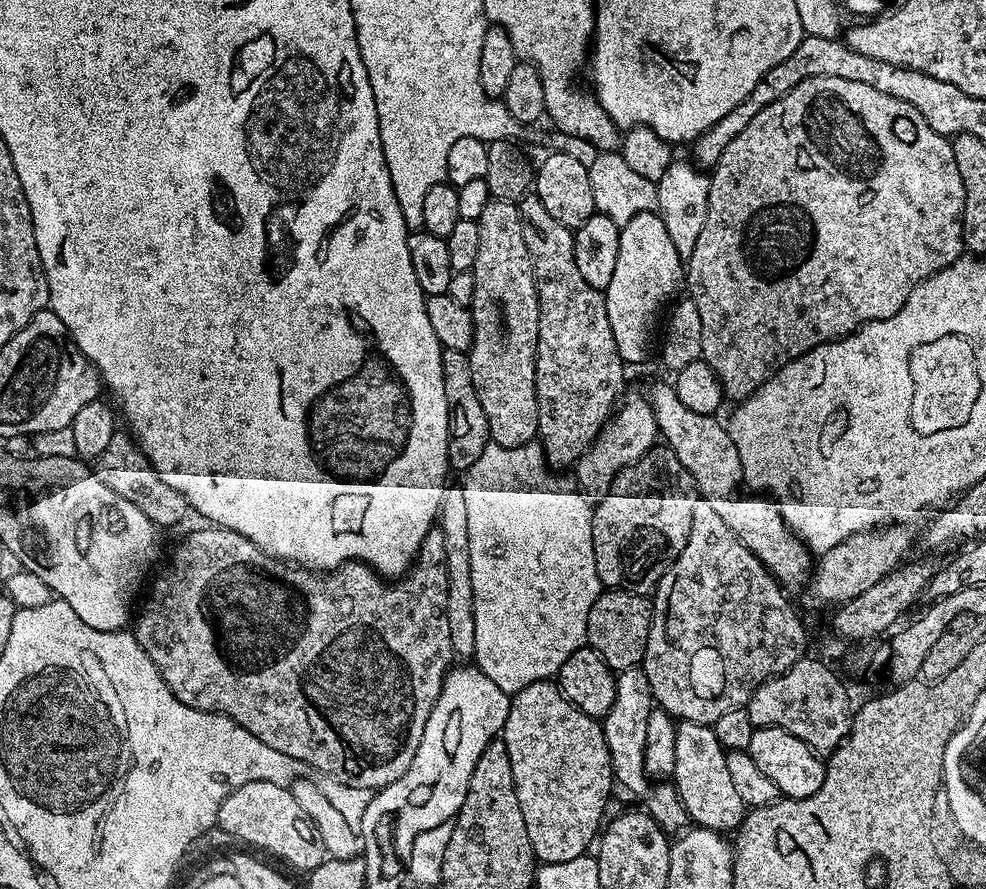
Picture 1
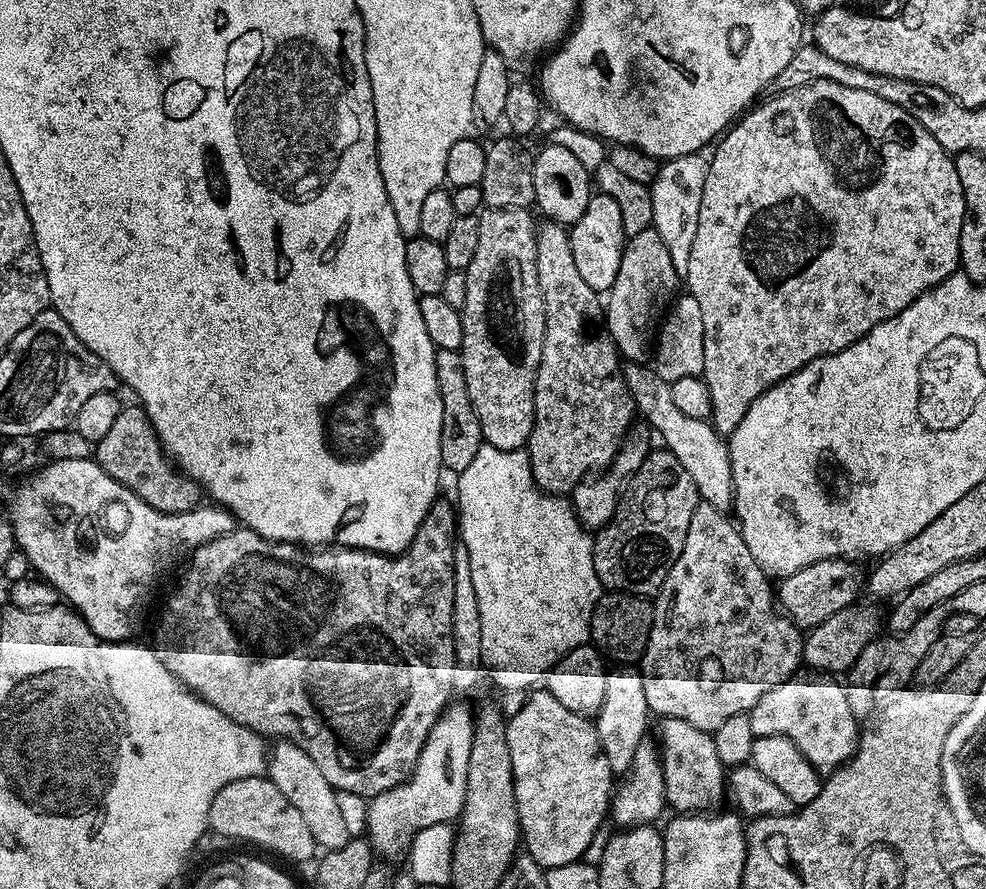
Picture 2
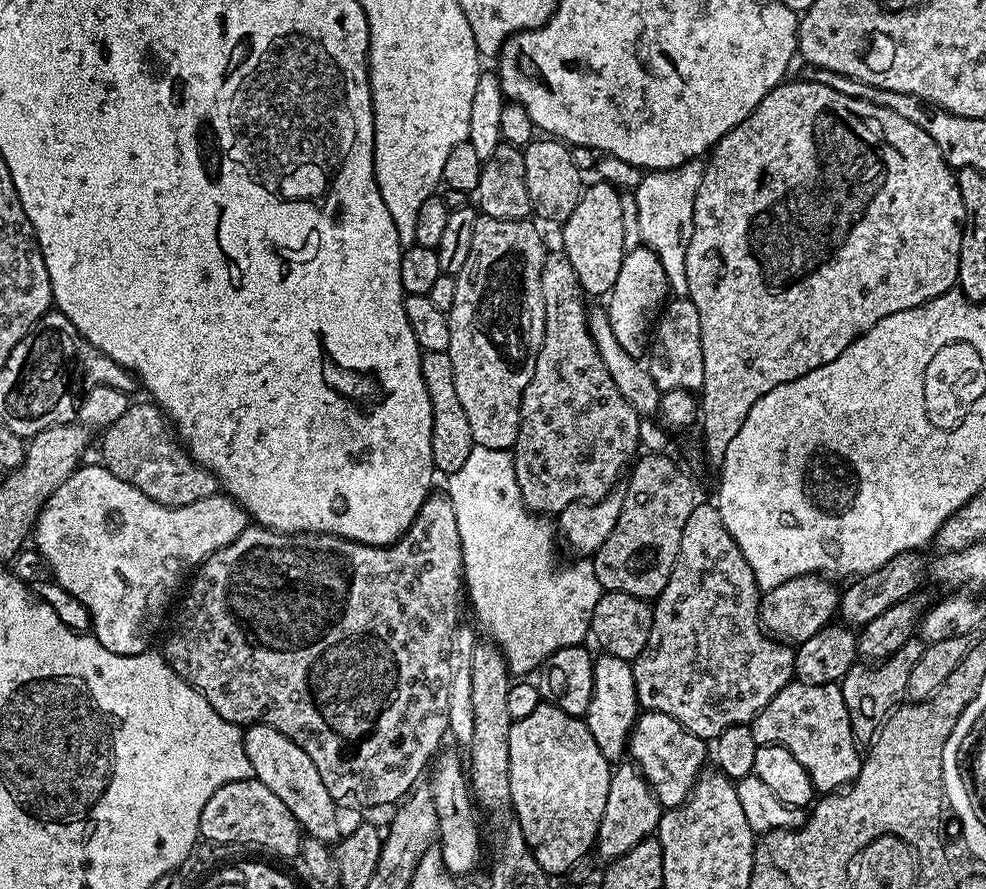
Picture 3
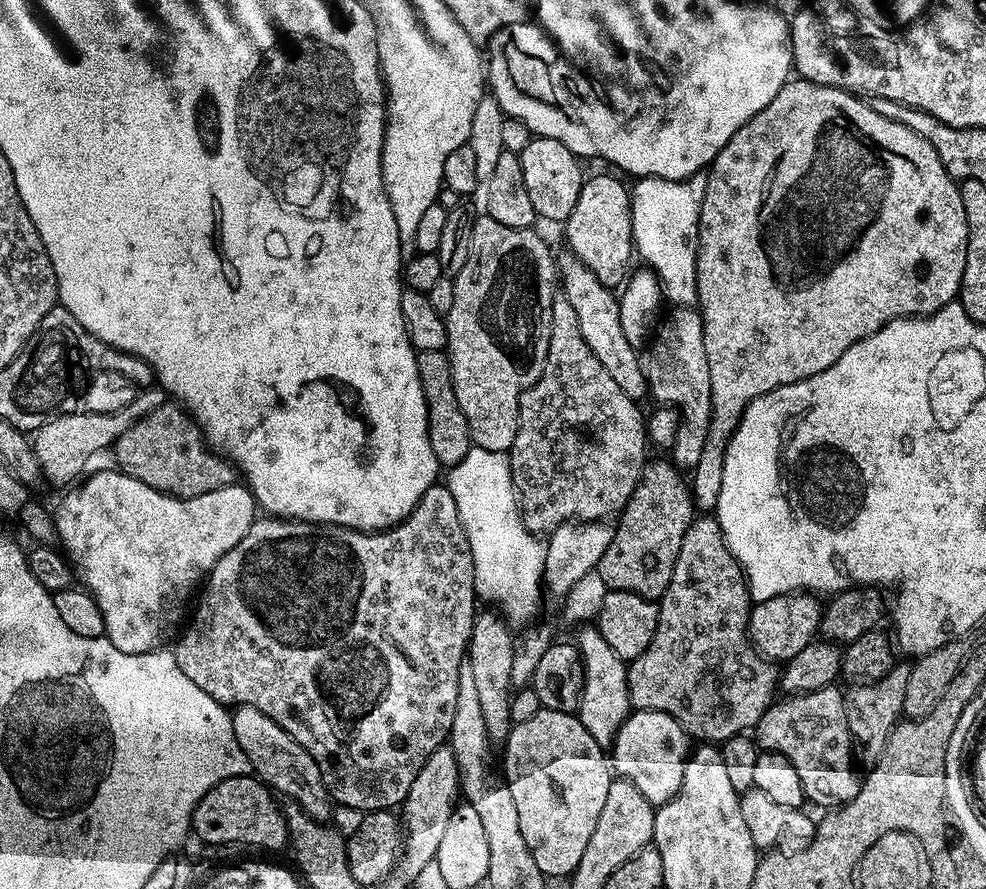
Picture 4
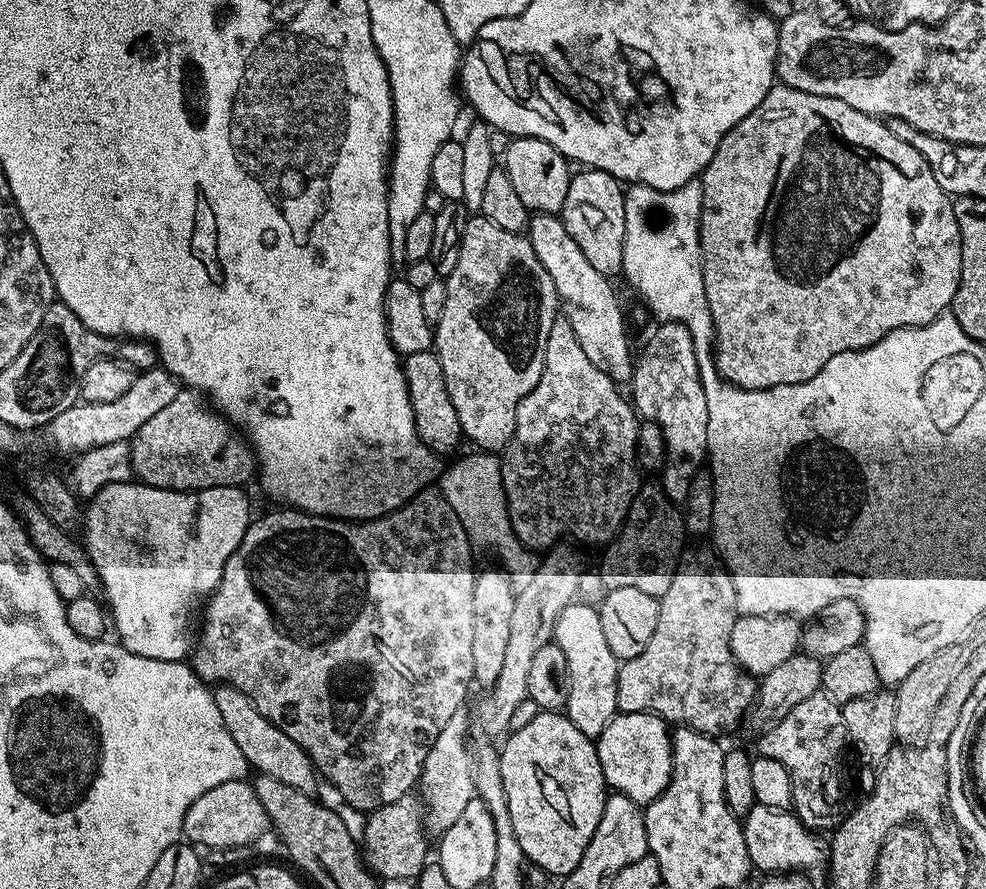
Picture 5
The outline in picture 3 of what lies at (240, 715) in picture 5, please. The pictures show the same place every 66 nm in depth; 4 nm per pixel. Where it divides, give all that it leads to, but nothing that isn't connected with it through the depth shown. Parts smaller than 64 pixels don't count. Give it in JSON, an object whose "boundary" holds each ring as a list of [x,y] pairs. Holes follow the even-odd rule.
{"boundary":[[[249,724],[243,729],[246,758],[250,758],[250,766],[255,779],[261,780],[282,802],[286,802],[286,810],[294,814],[294,818],[301,829],[311,839],[321,840],[332,846],[340,839],[338,830],[338,805],[334,798],[330,798],[330,790],[322,783],[322,774],[318,774],[318,766],[310,762],[310,754],[302,750],[286,734],[274,730],[265,724]]]}

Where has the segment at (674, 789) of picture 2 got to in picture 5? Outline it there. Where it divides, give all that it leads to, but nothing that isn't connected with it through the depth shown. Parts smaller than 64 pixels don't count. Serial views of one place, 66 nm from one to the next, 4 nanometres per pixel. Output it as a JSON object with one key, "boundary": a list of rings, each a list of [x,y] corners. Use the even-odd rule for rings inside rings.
{"boundary":[[[620,712],[606,726],[606,730],[602,730],[602,734],[595,737],[594,743],[605,785],[612,792],[620,792],[638,805],[653,804],[672,781],[672,732],[669,721],[661,716],[652,712]]]}

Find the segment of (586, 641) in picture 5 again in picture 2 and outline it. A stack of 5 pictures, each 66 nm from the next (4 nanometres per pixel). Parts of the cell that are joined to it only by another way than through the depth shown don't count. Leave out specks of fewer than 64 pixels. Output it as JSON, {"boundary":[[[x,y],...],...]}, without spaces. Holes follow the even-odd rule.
{"boundary":[[[620,666],[609,671],[606,678],[606,694],[602,697],[602,710],[594,717],[598,742],[606,754],[606,762],[614,774],[627,773],[632,767],[634,750],[638,750],[638,742],[646,738],[644,732],[648,728],[648,703],[646,690],[642,687],[639,671],[632,666]]]}

